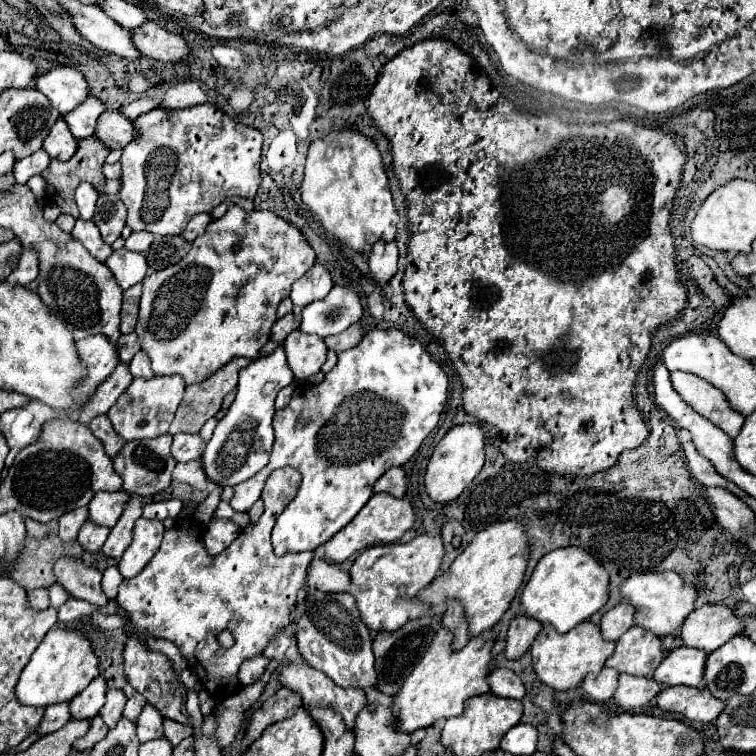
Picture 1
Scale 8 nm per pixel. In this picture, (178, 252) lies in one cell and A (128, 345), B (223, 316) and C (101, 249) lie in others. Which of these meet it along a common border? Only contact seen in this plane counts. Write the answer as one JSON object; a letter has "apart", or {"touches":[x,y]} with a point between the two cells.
{"A":"apart","B":{"touches":[174,263]},"C":"apart"}

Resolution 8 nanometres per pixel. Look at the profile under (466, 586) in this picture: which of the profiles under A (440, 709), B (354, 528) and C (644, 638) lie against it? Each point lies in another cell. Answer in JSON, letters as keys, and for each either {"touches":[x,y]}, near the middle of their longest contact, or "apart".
{"A":{"touches":[481,634]},"B":"apart","C":"apart"}

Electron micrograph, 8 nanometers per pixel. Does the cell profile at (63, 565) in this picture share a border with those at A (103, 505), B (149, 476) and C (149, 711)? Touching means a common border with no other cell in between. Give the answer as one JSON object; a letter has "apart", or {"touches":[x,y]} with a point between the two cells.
{"A":"apart","B":"apart","C":"apart"}

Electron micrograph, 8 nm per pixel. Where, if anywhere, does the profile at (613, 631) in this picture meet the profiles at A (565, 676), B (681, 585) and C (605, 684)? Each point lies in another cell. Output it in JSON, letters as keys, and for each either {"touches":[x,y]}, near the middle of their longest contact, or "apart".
{"A":{"touches":[603,636]},"B":{"touches":[633,607]},"C":"apart"}

